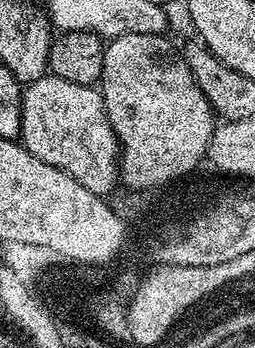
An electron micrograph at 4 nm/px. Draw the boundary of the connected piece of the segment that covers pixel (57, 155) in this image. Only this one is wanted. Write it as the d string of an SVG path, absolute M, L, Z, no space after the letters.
M51 72L27 83L20 99L20 138L38 160L64 170L90 192L108 196L118 186L121 145L108 119L104 96L96 86L70 84Z

